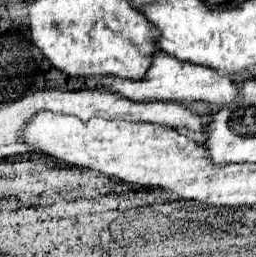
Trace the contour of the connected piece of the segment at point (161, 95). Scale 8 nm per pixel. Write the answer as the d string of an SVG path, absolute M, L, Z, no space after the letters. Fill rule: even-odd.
M157 53L153 57L153 65L145 81L123 81L119 77L103 77L101 87L113 89L115 93L121 93L131 101L177 101L177 103L205 101L213 105L227 105L239 97L239 85L231 77L221 75L205 65L179 61L177 57L171 57L167 53Z

